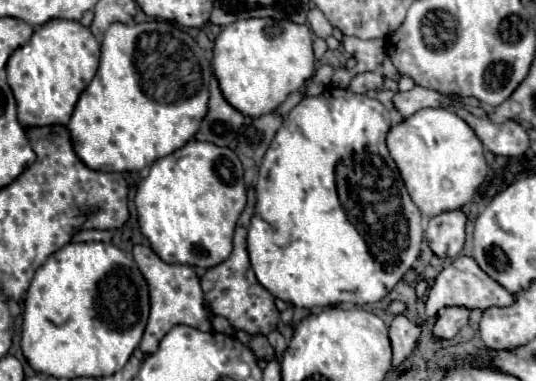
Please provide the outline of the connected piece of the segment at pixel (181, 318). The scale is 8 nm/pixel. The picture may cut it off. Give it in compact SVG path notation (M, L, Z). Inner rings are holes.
M134 245L132 255L150 289L150 317L148 317L144 337L140 341L142 353L146 353L146 355L154 353L154 349L158 349L160 339L174 325L190 325L190 327L196 327L202 331L210 331L210 313L204 307L204 293L202 293L200 281L190 265L164 263L148 245Z

